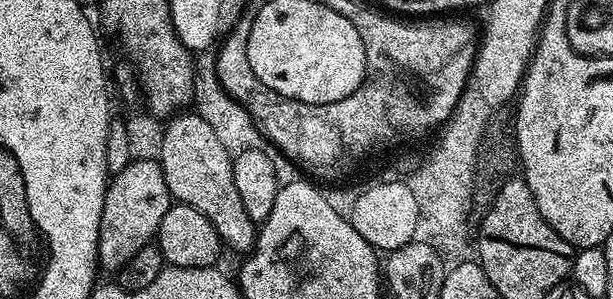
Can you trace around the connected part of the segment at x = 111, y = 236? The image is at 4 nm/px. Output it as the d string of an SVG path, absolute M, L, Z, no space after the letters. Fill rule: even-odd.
M134 157L123 172L112 175L105 187L105 199L101 209L101 227L97 237L97 260L102 271L116 272L139 252L139 248L150 245L156 239L159 224L167 216L171 205L167 180L161 171L160 161Z

